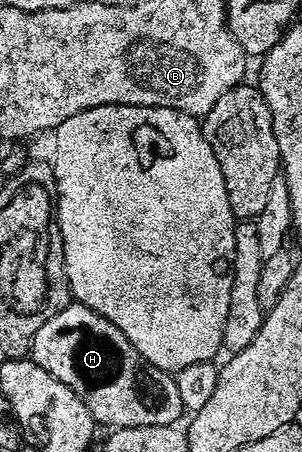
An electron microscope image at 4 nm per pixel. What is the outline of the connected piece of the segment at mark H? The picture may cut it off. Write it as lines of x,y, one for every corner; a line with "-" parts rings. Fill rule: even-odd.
72,301
65,309
61,309
41,329
37,329
37,337
33,337
29,357
45,373
53,373
57,381
65,381
81,401
85,401
85,409
95,418
96,424
107,426
107,429
116,427
140,427
141,425
165,425
166,427
178,424
179,418
185,415
181,405
181,393
177,393
175,376
170,371
157,369
152,363
138,358
125,333
113,325
101,313
86,307
84,303

